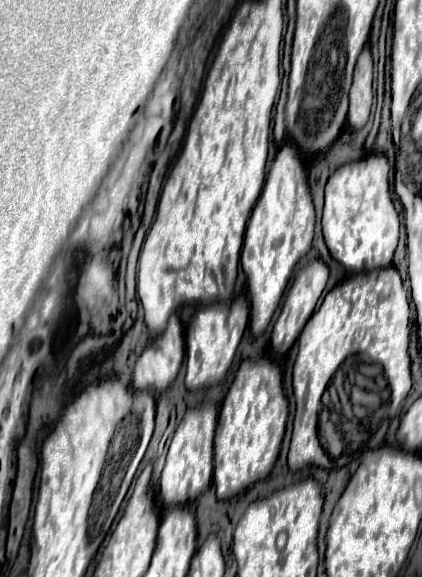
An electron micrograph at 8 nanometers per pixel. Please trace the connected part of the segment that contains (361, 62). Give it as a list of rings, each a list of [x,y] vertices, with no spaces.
[[[365,47],[357,59],[357,67],[353,71],[353,85],[349,91],[349,113],[347,123],[351,129],[361,129],[371,113],[373,101],[373,59],[369,47]]]

